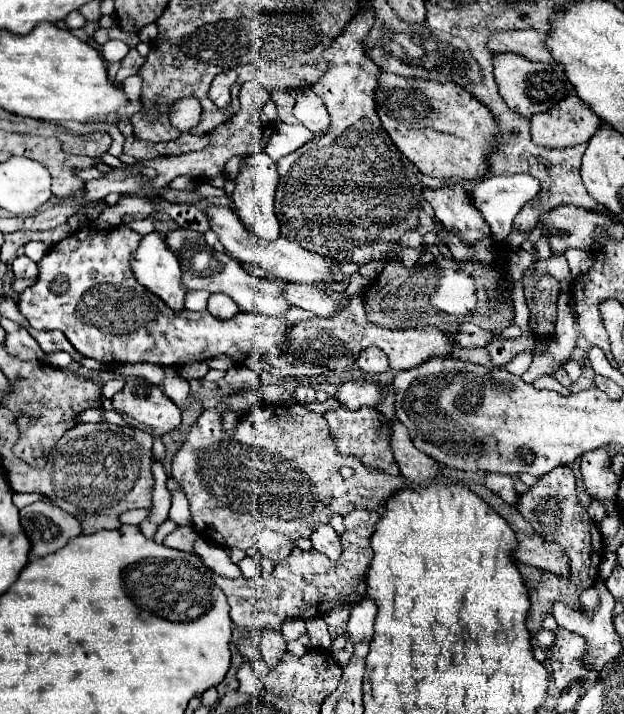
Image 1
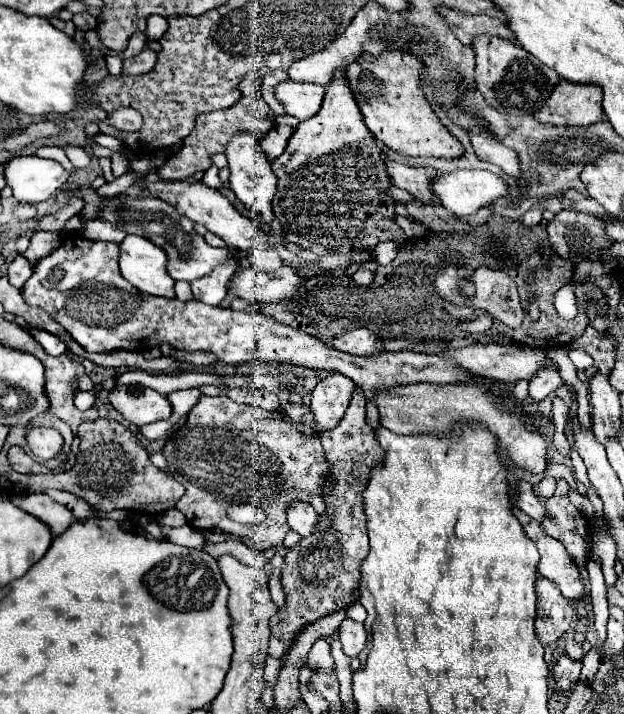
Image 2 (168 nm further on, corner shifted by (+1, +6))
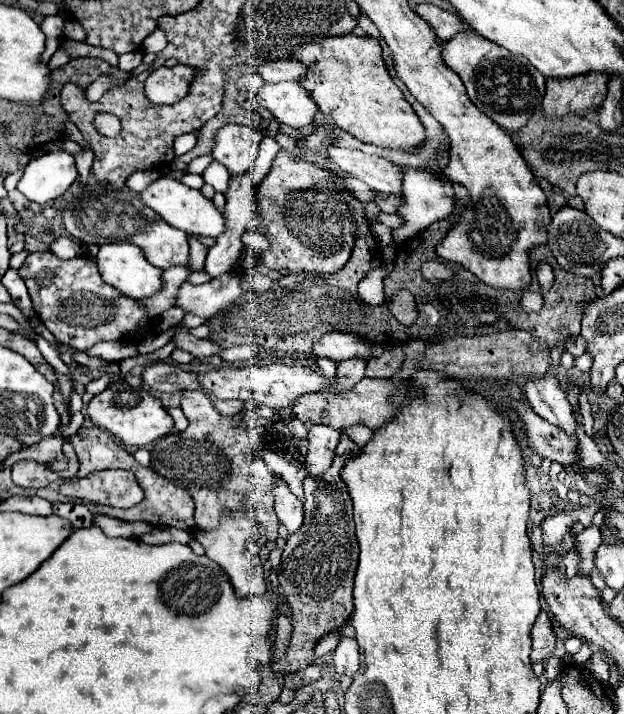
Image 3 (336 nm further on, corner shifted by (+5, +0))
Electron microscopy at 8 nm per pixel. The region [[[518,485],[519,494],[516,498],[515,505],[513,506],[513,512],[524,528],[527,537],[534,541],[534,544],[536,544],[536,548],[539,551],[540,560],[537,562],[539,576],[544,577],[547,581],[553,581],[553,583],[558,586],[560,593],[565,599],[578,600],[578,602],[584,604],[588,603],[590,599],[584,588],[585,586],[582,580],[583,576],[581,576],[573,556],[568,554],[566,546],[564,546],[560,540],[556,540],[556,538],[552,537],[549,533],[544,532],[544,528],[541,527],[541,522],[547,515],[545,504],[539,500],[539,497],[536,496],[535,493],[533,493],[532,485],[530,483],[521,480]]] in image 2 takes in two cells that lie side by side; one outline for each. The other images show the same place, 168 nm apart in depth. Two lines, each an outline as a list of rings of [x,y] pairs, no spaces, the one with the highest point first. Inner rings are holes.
[[[525,480],[519,482],[519,494],[516,498],[515,505],[517,508],[523,511],[526,515],[529,515],[531,519],[541,523],[543,518],[547,515],[547,508],[545,504],[539,500],[539,497],[533,493],[532,485],[526,483]]]
[[[516,505],[513,506],[515,517],[528,538],[534,541],[539,551],[540,560],[537,562],[539,576],[547,581],[553,581],[565,599],[578,600],[584,604],[590,601],[589,595],[584,588],[583,576],[577,567],[573,556],[568,554],[566,546],[560,540],[544,532],[541,523],[531,519]]]

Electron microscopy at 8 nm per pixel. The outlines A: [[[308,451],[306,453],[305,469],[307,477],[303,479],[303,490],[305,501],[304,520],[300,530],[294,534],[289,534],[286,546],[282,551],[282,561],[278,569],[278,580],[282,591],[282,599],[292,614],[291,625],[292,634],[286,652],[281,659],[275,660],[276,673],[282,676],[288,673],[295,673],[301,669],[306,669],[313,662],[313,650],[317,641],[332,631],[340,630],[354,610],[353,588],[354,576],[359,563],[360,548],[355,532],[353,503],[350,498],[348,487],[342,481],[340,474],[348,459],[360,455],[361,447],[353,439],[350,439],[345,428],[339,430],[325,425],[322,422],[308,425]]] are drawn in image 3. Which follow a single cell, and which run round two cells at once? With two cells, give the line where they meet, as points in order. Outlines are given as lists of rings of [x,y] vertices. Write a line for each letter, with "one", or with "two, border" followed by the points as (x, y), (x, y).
A: two, border (339, 430), (339, 440), (335, 446), (329, 466), (319, 474), (307, 475)

